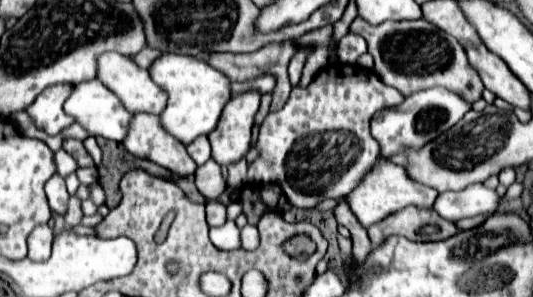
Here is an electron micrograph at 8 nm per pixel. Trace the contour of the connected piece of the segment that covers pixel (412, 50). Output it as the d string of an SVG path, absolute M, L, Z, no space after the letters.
M360 16L352 22L350 32L360 34L368 42L368 52L376 60L374 74L386 84L400 90L404 96L442 86L456 94L462 94L468 102L476 102L482 96L484 84L480 74L470 66L464 48L452 38L450 34L442 32L438 26L430 24L428 20L410 20L410 22L382 22L372 26L364 22Z

